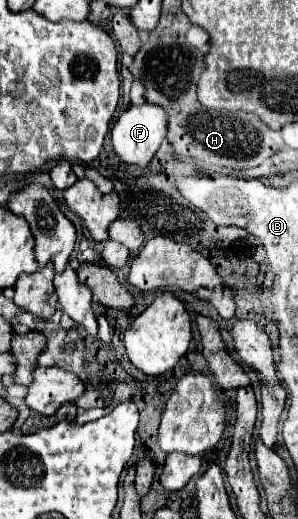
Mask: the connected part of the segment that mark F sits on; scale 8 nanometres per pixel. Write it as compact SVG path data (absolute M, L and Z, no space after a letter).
M152 103L132 105L124 113L120 113L120 117L116 119L116 125L110 131L114 151L120 155L120 159L124 163L146 167L150 163L152 155L158 151L162 139L166 137L166 131L168 131L166 125L168 125L168 115L162 107L152 105Z

